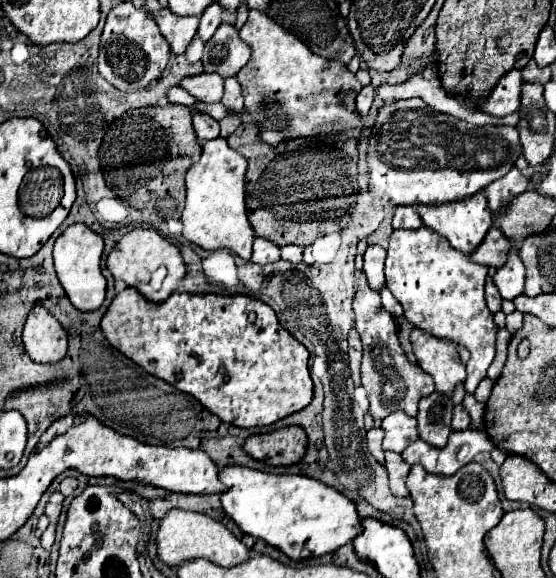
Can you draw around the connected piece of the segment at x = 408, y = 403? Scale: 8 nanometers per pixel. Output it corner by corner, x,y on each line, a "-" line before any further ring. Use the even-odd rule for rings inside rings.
366,276
360,278
356,290
354,312
356,312
356,330
364,346
362,386
368,392
368,402
370,402
368,412
372,414
374,420
384,420
394,410
404,410
408,416
416,416
418,402
434,392
434,380
420,366
412,364
404,356
396,334
396,320
382,308
380,294
368,286

